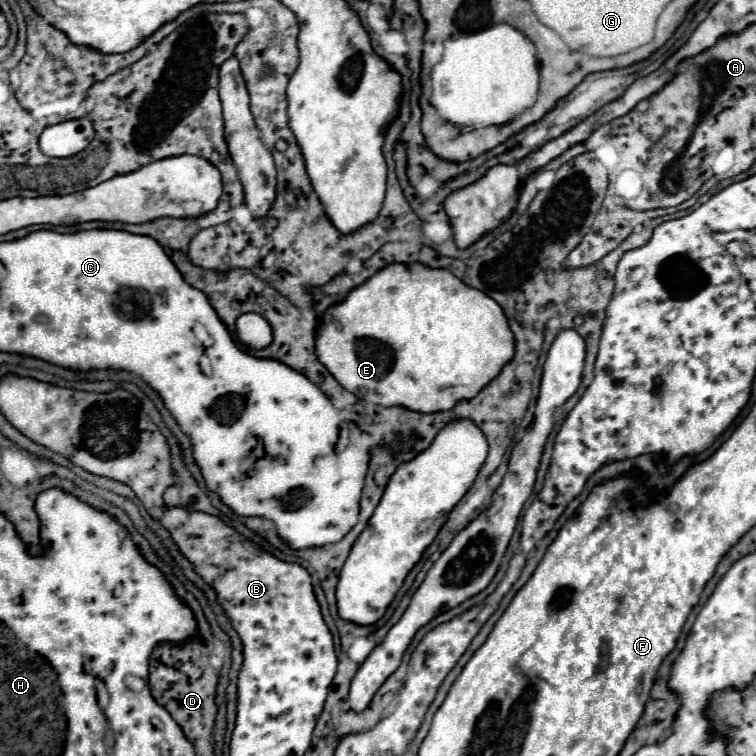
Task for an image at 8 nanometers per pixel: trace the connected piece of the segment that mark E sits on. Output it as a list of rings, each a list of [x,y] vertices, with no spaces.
[[[392,263],[390,267],[384,267],[382,271],[378,271],[378,275],[370,277],[364,285],[350,291],[346,301],[342,301],[342,303],[330,307],[330,311],[326,311],[326,315],[322,317],[322,323],[318,327],[318,335],[316,335],[316,355],[318,355],[320,363],[334,375],[334,379],[340,385],[346,391],[354,393],[362,401],[382,405],[382,407],[400,405],[400,407],[420,411],[420,413],[438,413],[438,411],[450,411],[458,401],[474,399],[482,391],[482,387],[486,387],[494,377],[498,377],[502,367],[506,363],[510,363],[514,357],[514,335],[508,327],[508,319],[506,319],[502,307],[492,297],[488,297],[484,291],[464,285],[458,277],[454,277],[446,269],[430,269],[422,263],[410,263],[410,265]]]

